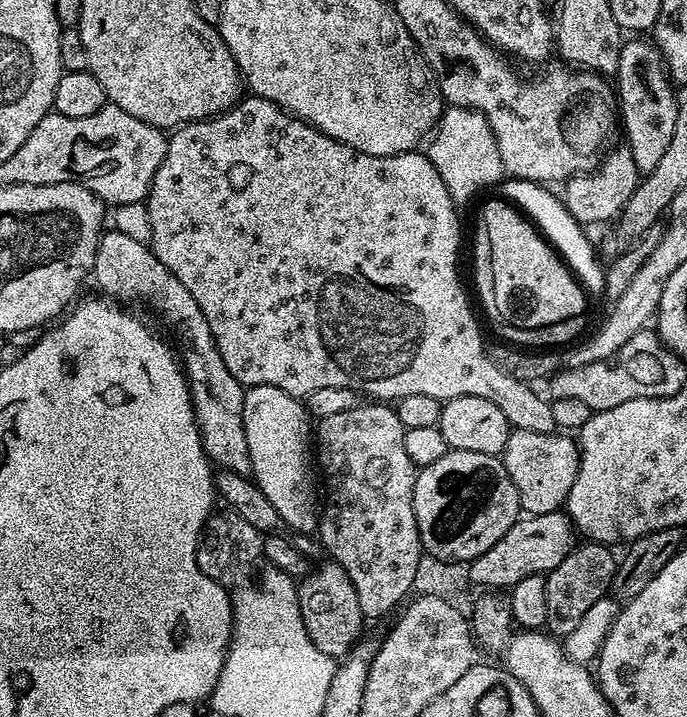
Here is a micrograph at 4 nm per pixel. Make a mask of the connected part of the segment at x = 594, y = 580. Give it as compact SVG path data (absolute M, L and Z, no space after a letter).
M580 542L573 548L553 572L546 576L547 631L557 638L563 638L578 626L578 621L602 597L609 595L612 579L616 573L618 556L609 545L595 542Z

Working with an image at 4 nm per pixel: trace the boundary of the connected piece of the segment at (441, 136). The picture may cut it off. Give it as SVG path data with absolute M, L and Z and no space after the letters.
M445 107L439 127L431 133L427 144L426 155L434 164L434 170L442 174L442 182L446 182L446 190L450 190L450 198L458 206L464 206L475 192L480 192L491 184L499 185L505 179L502 154L498 154L498 142L486 118L475 108Z

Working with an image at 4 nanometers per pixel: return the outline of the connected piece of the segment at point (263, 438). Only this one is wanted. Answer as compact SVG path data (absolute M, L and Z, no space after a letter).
M254 386L244 394L242 426L246 430L246 446L250 450L251 475L256 485L266 494L270 506L278 510L281 521L289 524L296 534L312 534L318 528L318 484L312 481L314 472L314 424L305 408L305 401L299 396L286 394L278 386Z

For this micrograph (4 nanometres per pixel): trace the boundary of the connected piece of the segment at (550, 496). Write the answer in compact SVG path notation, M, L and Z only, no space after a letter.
M521 428L509 431L502 459L518 490L520 507L527 515L550 514L565 507L570 486L574 486L580 469L580 450L571 435L556 432L538 434Z

